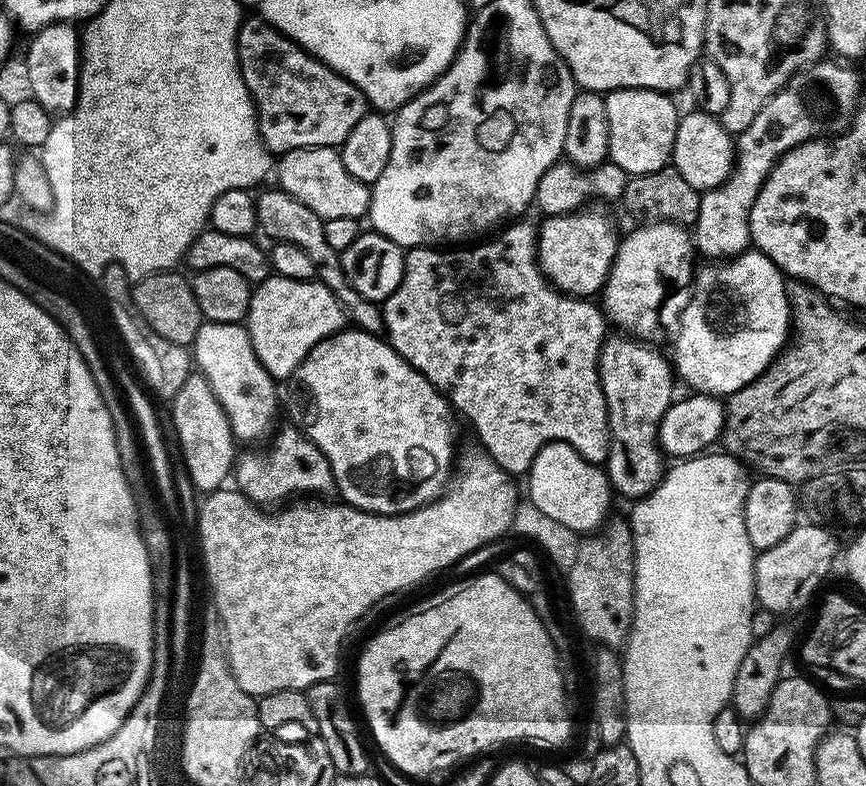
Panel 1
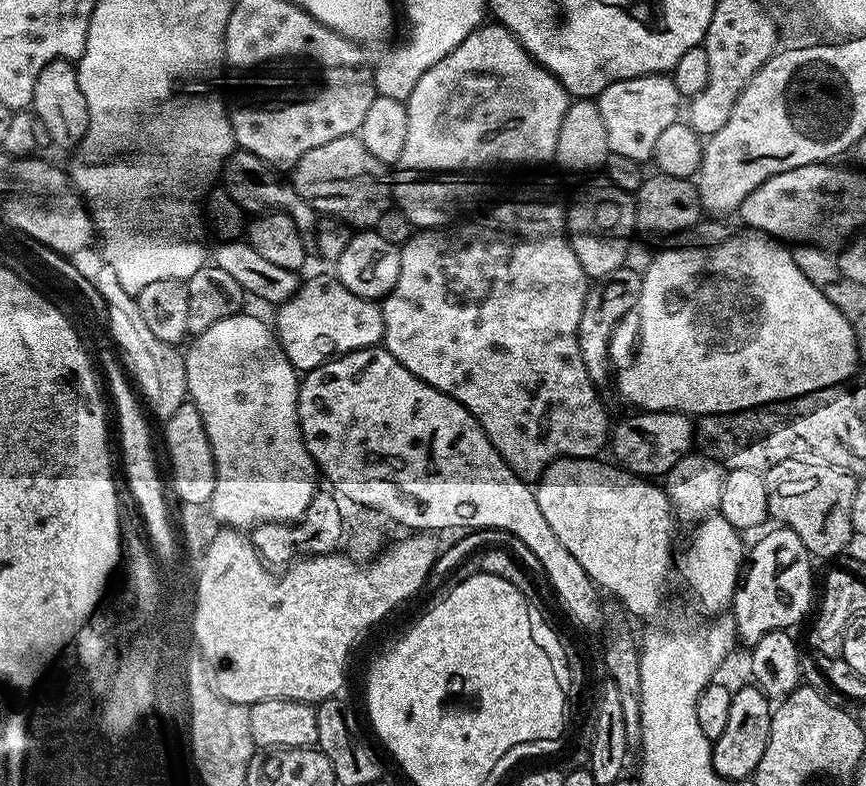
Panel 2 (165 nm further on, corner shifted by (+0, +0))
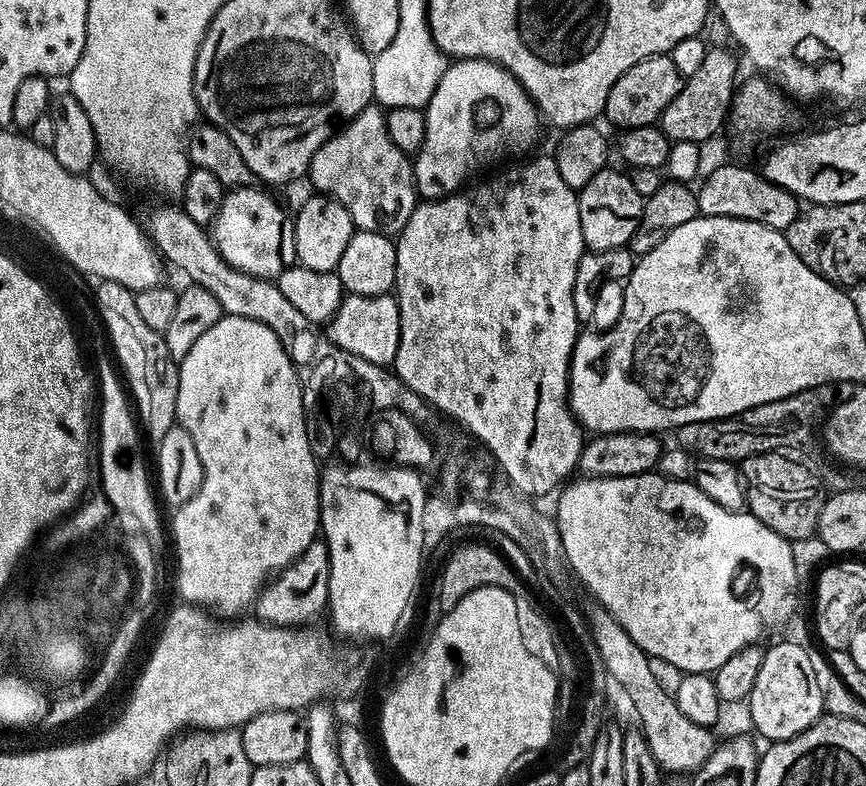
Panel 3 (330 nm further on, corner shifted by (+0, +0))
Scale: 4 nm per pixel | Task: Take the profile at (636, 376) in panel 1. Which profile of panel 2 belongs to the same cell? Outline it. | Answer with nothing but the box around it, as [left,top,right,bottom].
[578,266,640,386]

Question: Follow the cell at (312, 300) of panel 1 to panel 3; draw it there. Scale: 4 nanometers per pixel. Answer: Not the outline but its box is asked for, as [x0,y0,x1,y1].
[326,295,400,365]

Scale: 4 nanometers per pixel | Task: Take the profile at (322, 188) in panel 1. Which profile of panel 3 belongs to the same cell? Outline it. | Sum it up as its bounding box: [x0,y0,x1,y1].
[306,108,418,237]

